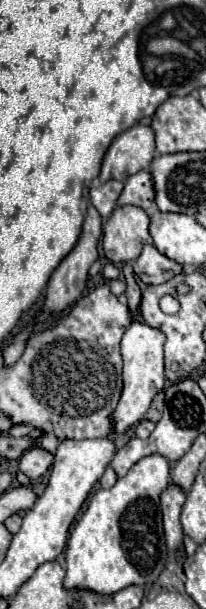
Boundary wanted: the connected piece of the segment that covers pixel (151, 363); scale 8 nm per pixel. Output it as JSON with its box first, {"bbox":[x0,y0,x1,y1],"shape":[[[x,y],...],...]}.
{"bbox":[114,320,164,432],"shape":[[[134,320],[130,324],[130,328],[124,332],[122,336],[122,358],[124,358],[124,388],[122,388],[122,396],[118,402],[118,408],[114,412],[114,428],[116,432],[126,432],[130,426],[134,426],[136,422],[146,418],[146,412],[152,404],[152,398],[156,396],[158,390],[164,388],[164,332],[158,328],[148,326],[146,322]]]}

